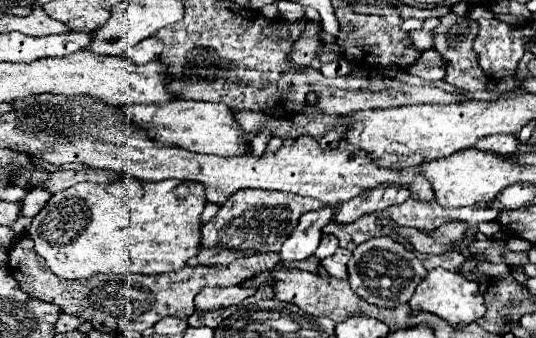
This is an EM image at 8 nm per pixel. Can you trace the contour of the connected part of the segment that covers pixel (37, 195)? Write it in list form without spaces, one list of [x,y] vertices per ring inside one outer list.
[[[37,187],[37,189],[27,191],[27,195],[25,195],[25,199],[23,199],[23,205],[21,205],[21,215],[25,215],[25,217],[35,217],[49,199],[51,199],[51,195],[47,195],[45,189],[39,189],[39,187]]]

